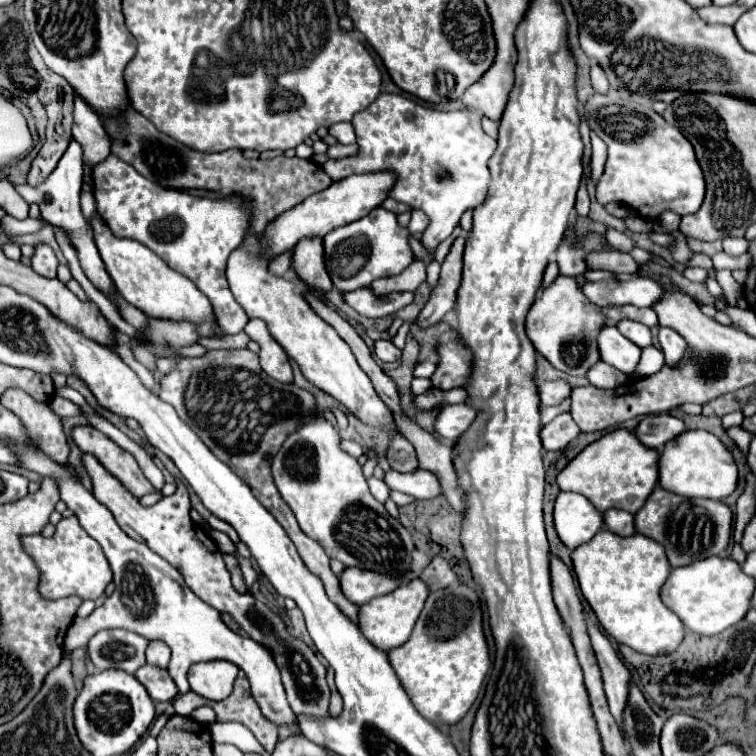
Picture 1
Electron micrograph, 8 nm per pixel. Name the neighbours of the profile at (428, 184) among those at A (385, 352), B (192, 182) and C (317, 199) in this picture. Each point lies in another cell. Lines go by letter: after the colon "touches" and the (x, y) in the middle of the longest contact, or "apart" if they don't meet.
A: apart
B: touches (327, 173)
C: touches (373, 171)

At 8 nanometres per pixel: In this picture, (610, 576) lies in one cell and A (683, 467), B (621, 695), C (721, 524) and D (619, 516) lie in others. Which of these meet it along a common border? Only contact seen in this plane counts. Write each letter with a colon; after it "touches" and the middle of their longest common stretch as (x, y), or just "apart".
A: apart
B: touches (602, 629)
C: touches (660, 543)
D: touches (619, 535)

